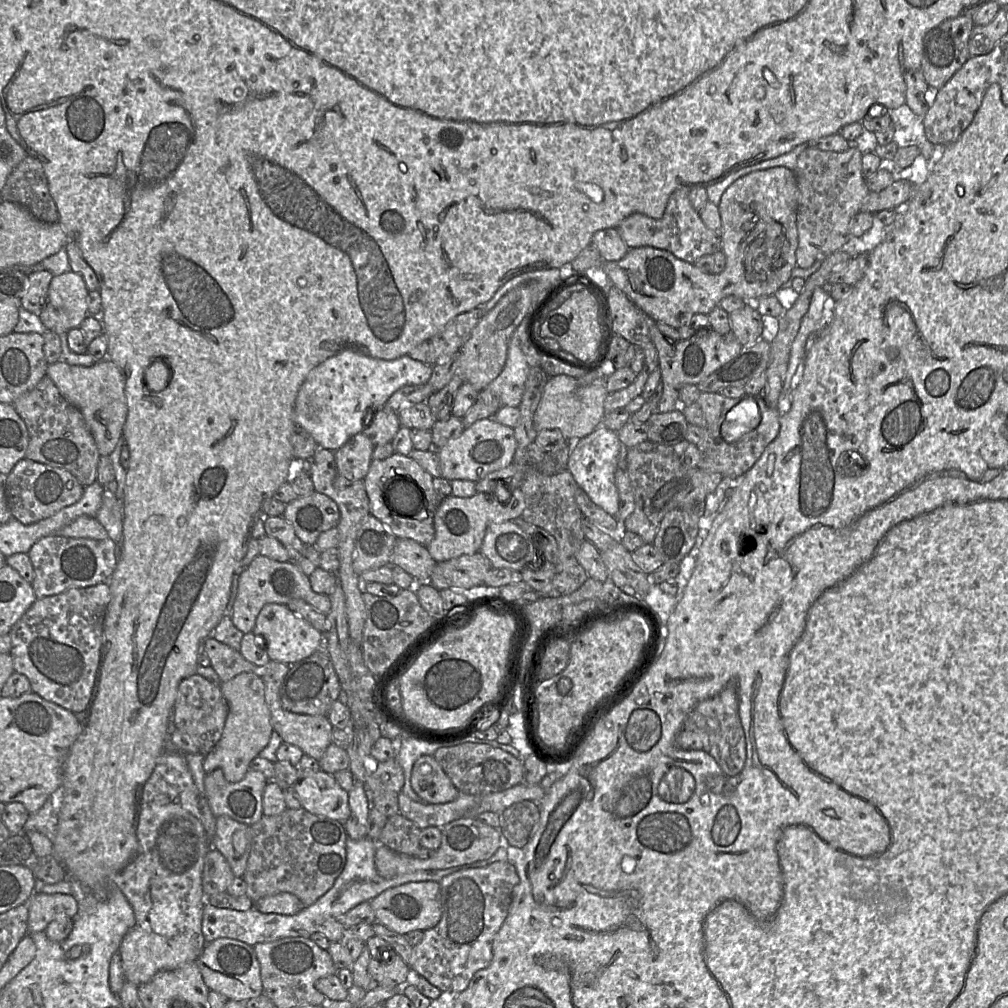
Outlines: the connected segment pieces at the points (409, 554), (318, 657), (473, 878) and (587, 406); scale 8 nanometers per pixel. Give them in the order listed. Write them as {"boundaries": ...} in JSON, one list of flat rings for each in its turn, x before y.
{"boundaries":[[[412,539,397,540,391,565,402,568,416,582,428,582,436,564,424,545]],[[323,638,322,649,301,661,287,665,290,666,290,669,280,688,282,707,287,711,298,714,328,716,342,687,333,663,325,650,325,638]],[[498,861,485,867,466,869,444,877,439,882,441,919,435,927,423,931,422,941,412,949,409,967,441,991,463,992,474,974,491,963,495,936,508,915,513,889,518,883,516,867,508,861]],[[568,375,550,377,534,414,534,429,536,432,559,430,567,441,577,441,589,435,602,425,605,416,604,402,608,395,605,385,605,378,582,384]]]}

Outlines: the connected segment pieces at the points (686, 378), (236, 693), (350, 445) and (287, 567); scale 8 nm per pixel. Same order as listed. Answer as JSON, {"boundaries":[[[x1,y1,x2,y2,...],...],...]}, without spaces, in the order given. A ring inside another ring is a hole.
{"boundaries":[[[644,312,643,314,649,337,657,350,659,359,658,368,661,373,661,384,663,386,663,394,657,408,659,413,678,409,680,407,679,391,684,385,697,385,705,380,713,372,737,356,743,347,731,333,721,335,711,329,699,331,689,339,673,340,661,334,656,326,656,322]],[[253,672,241,673,231,680,221,683,220,688,229,705,229,714,220,740,204,758,203,769,207,774,220,769,227,782,237,783,244,778,252,760,259,756,270,741,273,732,271,714,265,700,265,684,258,674]],[[361,432,334,451,336,463,334,486,337,489,344,489,365,478,372,462,374,447,371,439]],[[258,555,240,575,238,593,232,608,232,622,244,634,253,632,257,616,265,605,287,605,295,599,304,600,324,615,328,615,331,609,330,596,313,591,309,577,301,571,296,562,278,562]]]}

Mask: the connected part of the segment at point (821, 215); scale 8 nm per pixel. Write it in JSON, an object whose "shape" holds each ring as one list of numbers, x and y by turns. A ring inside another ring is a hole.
{"shape":[[851,144,850,147,843,152,825,151,808,147,799,155,794,172,799,189,796,266,809,268,816,261,823,261,832,253,840,250,850,239,850,220,854,215,860,212,864,199,870,192,866,184,866,175,862,171,862,155,863,153,854,144]]}

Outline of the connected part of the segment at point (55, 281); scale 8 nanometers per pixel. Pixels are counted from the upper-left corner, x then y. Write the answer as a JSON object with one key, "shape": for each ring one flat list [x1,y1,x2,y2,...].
{"shape":[[71,270,53,276,47,293,47,302,59,313,68,329,79,328,88,316,89,290,83,278]]}

